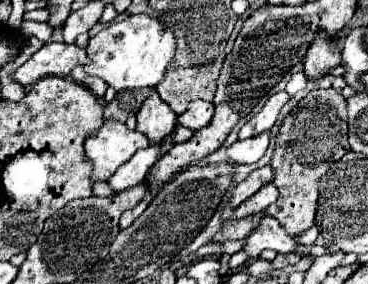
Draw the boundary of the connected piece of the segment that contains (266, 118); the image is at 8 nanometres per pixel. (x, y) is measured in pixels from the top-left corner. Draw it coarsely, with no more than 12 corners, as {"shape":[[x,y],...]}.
{"shape":[[286,90],[268,102],[240,130],[240,140],[270,130],[292,96]]}

